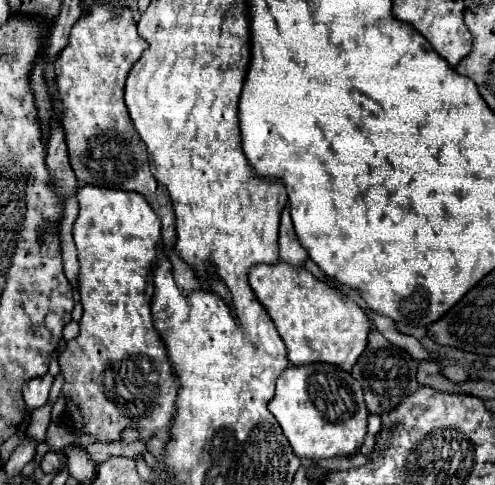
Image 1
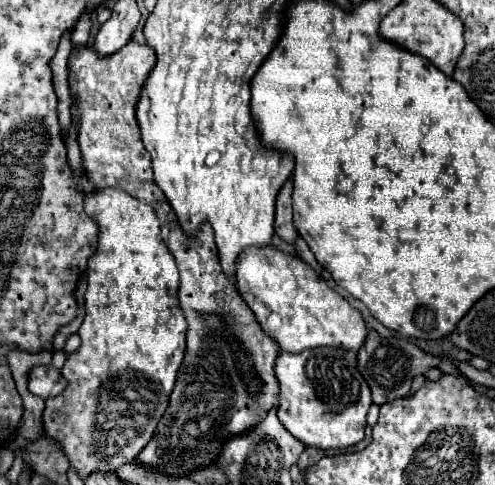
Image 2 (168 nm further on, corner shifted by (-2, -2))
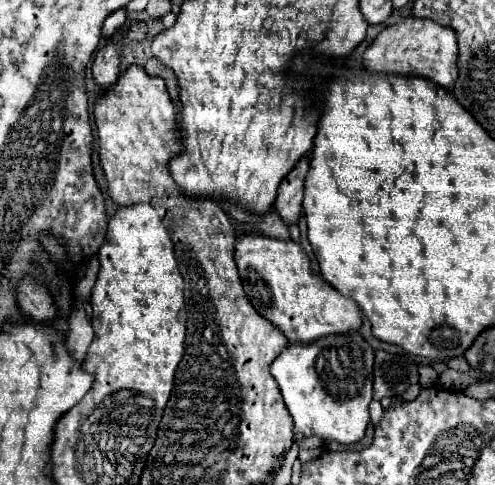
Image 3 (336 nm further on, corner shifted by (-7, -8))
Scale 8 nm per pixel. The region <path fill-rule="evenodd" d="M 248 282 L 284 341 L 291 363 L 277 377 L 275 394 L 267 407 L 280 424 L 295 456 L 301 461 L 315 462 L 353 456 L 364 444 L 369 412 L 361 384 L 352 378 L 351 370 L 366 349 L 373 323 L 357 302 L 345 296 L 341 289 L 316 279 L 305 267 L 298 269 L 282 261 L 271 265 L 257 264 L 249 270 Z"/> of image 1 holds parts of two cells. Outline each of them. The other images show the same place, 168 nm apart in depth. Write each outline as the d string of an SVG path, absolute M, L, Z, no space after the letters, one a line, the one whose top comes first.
M282 261L254 265L248 282L284 341L291 365L324 363L351 372L366 349L373 327L357 302L341 289L316 279L305 267L298 269Z
M289 365L277 377L275 394L267 407L301 461L319 462L353 456L359 452L367 435L369 412L361 384L352 378L351 372L336 365Z

